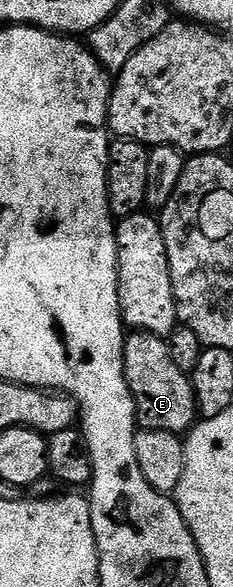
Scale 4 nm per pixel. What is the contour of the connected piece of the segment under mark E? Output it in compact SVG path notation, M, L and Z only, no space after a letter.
M131 331L123 340L123 372L133 395L135 418L140 428L182 436L195 426L197 422L197 408L191 377L188 372L177 369L173 357L169 353L169 345L166 338L150 335L148 331Z

